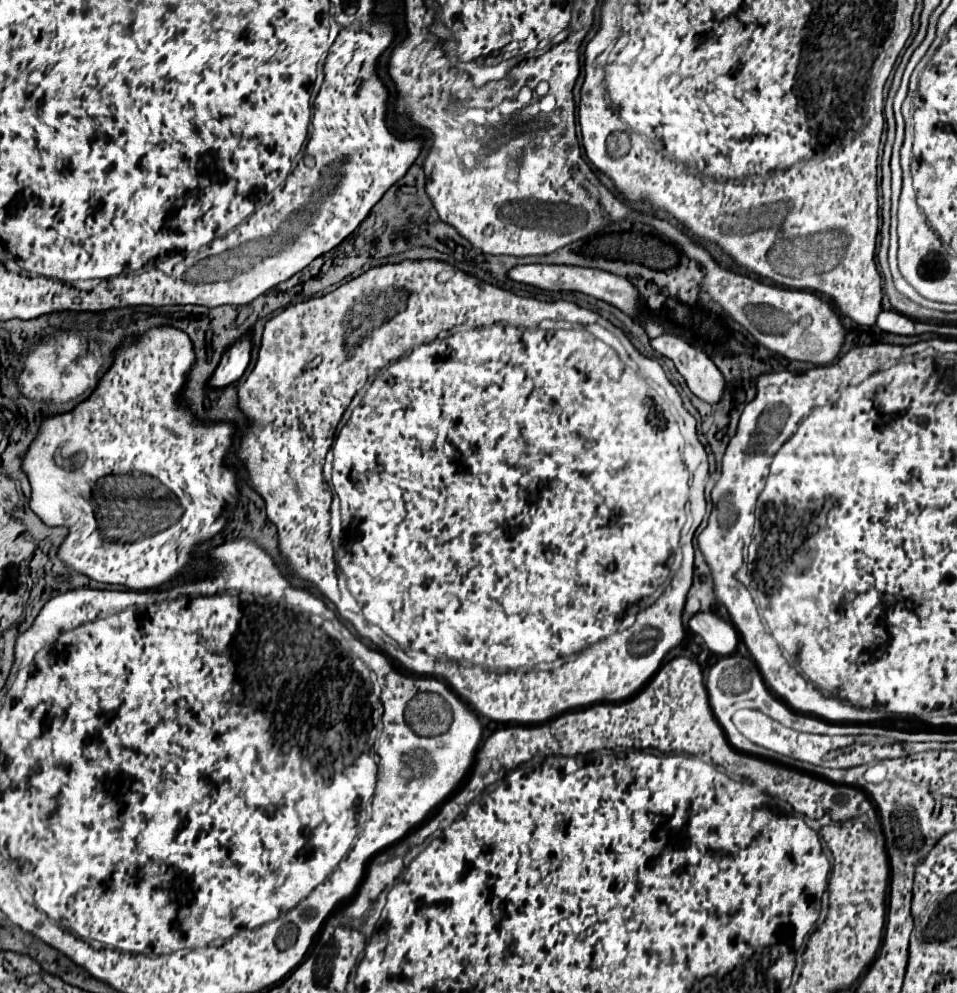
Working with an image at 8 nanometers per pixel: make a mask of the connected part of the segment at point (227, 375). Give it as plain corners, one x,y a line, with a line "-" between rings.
250,334
242,336
234,346
230,346
224,356
222,362
218,364
218,368
214,370
214,376
210,378
208,388
226,388
234,382
240,380
240,376
244,374
248,362
250,362

